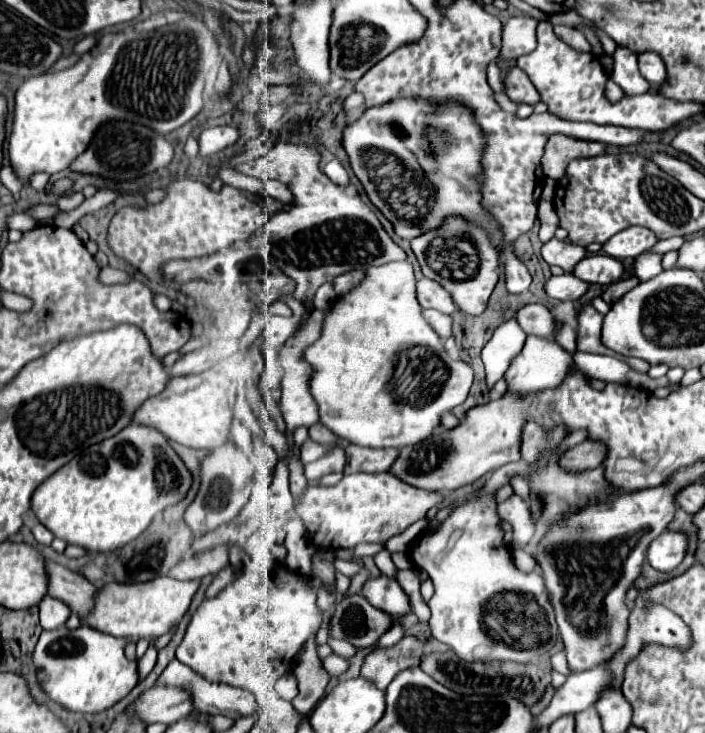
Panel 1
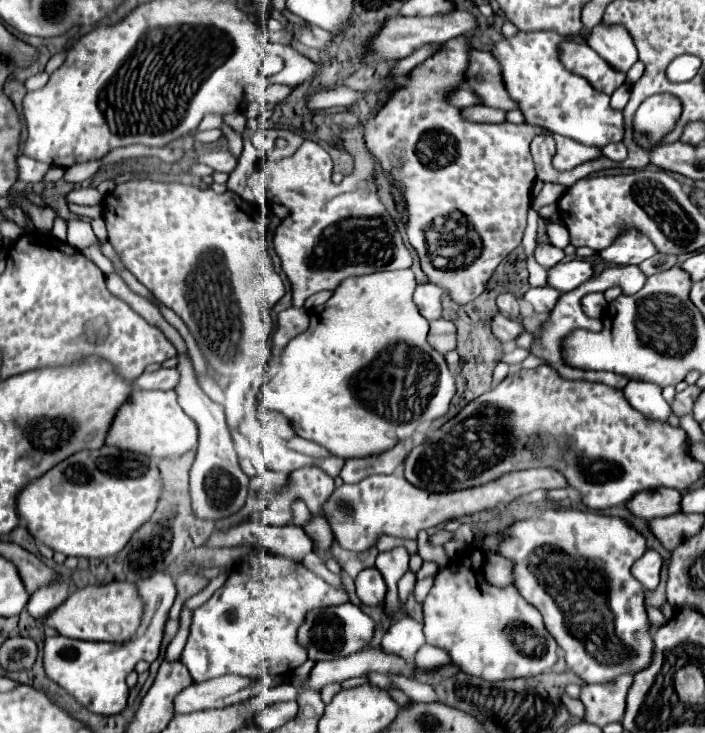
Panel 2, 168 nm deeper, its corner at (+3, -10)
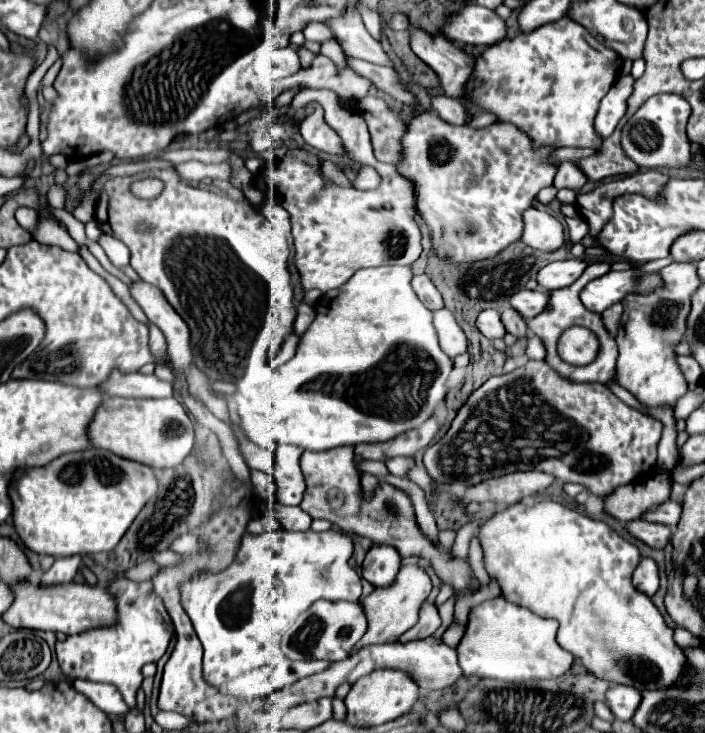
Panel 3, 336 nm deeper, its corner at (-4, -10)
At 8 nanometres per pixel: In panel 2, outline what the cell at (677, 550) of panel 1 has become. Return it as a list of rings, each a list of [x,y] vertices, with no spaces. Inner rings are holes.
[[[646,550],[642,558],[638,558],[632,566],[632,576],[646,588],[654,590],[660,582],[660,568],[662,568],[662,558],[654,550]]]

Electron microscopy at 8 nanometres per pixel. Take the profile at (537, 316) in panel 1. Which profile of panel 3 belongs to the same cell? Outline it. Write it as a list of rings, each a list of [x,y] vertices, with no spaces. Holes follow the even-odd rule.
[[[483,310],[477,318],[477,326],[479,330],[489,338],[489,340],[495,340],[495,338],[503,338],[507,334],[507,328],[505,324],[501,322],[501,316],[497,310]]]

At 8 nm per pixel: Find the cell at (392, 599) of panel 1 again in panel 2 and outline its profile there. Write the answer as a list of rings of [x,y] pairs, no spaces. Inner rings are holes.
[[[366,568],[356,578],[356,594],[364,604],[382,604],[386,598],[386,582],[376,568]]]

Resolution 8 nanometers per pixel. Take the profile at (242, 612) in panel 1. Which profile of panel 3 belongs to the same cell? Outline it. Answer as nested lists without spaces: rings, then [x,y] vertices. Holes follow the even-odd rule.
[[[263,532],[259,536],[243,534],[239,552],[229,568],[219,574],[207,572],[203,576],[193,576],[181,588],[181,602],[185,612],[189,614],[193,628],[203,644],[203,678],[207,684],[220,688],[231,678],[239,674],[247,674],[249,670],[277,664],[285,658],[281,650],[283,632],[297,620],[301,612],[305,612],[317,600],[353,600],[361,598],[361,578],[349,566],[349,558],[353,552],[353,542],[337,532]]]

